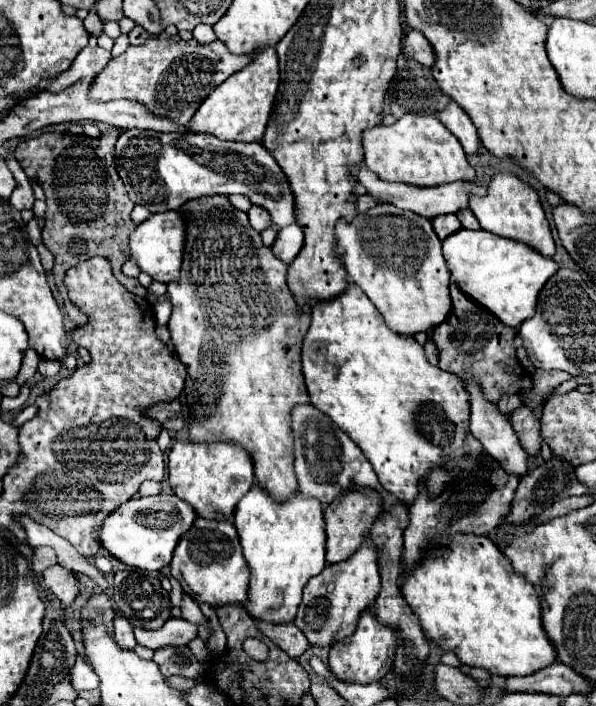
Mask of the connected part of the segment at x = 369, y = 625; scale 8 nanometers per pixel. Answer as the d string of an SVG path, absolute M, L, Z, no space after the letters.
M373 608L365 610L359 616L355 632L349 638L345 638L345 640L341 640L341 642L337 642L337 644L331 646L329 668L331 668L331 672L339 680L343 680L343 682L355 682L355 684L371 684L371 682L381 680L393 668L395 642L397 642L399 632L395 632L391 626L381 624L375 618L377 616L375 616Z

